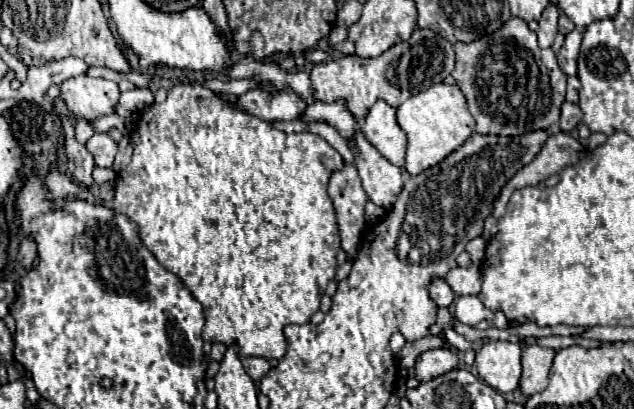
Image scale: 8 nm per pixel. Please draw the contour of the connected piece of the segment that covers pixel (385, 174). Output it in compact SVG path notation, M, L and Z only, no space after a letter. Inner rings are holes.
M358 131L356 143L352 147L352 153L356 157L356 167L362 179L362 187L368 195L368 199L374 205L380 205L384 209L392 209L396 203L398 193L402 191L402 175L400 167L392 165L388 159L384 159Z

